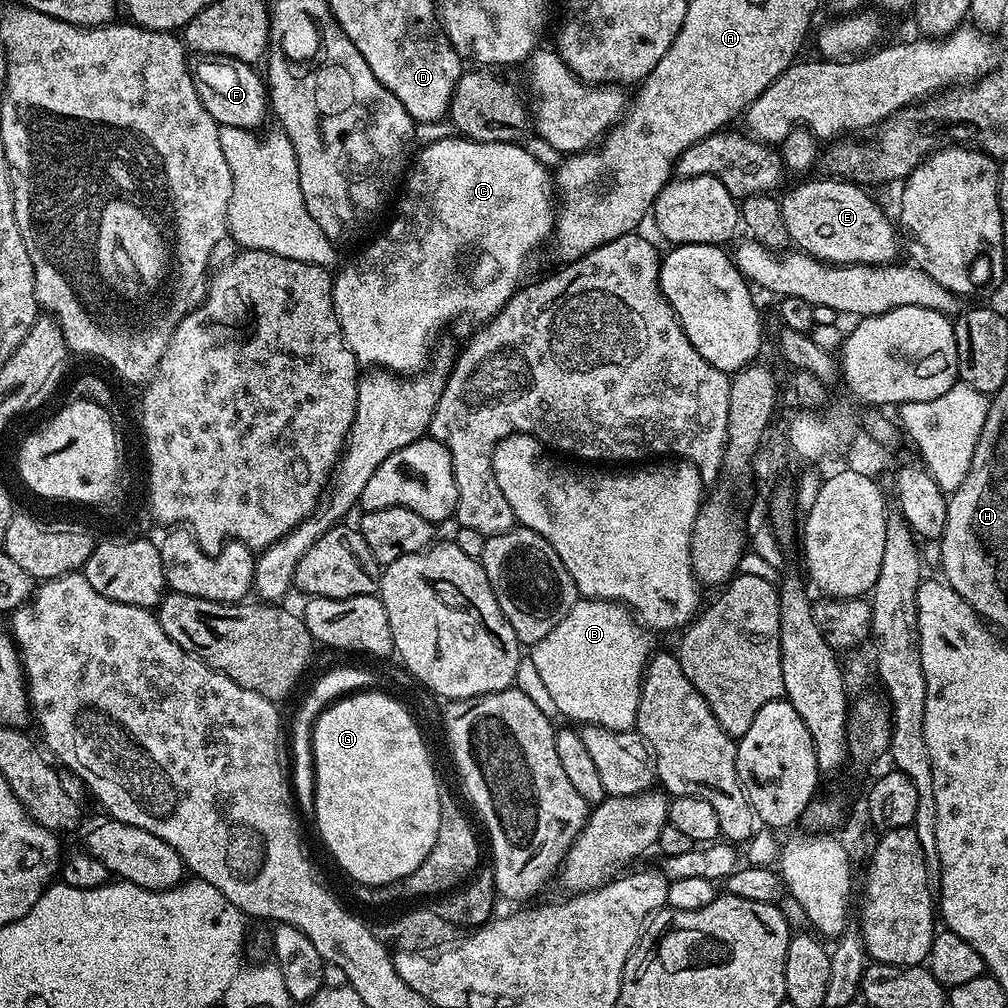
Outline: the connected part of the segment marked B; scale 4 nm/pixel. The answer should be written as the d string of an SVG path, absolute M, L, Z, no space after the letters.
M577 599L576 605L566 614L566 618L562 618L562 622L558 622L558 626L554 626L554 630L550 630L550 634L546 634L546 638L542 638L538 643L531 645L530 655L534 660L535 669L538 670L539 677L542 678L543 685L547 687L547 692L554 698L558 713L561 717L569 716L577 725L597 724L606 730L621 730L622 722L620 720L635 721L638 714L638 702L640 701L640 685L644 682L644 666L648 662L649 656L653 655L652 648L653 637L650 635L649 629L639 623L627 608L622 604L615 604L613 600L586 600Z

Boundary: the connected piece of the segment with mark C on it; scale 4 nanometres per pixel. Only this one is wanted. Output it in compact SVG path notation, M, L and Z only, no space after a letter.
M453 134L450 138L442 138L442 142L423 145L419 150L421 152L415 153L414 163L403 181L404 197L396 208L396 217L389 222L388 229L373 244L366 245L353 260L346 261L344 269L342 264L332 282L334 314L340 323L344 340L348 343L348 349L356 355L357 365L371 366L376 370L387 370L397 374L423 373L430 364L432 343L447 324L452 324L455 320L473 320L473 325L480 326L493 320L506 306L506 302L510 302L510 298L525 283L524 275L528 272L528 263L531 262L532 255L544 243L546 245L549 243L554 231L553 173L545 168L542 162L538 162L538 158L533 158L524 148L523 143L478 142Z

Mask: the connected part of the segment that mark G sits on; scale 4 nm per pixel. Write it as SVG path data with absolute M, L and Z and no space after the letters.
M363 690L337 700L321 712L312 730L312 756L315 760L315 817L314 824L328 847L328 852L340 863L340 868L348 876L357 880L357 885L396 884L403 881L430 854L434 842L438 838L438 822L440 821L440 793L442 785L436 777L437 765L428 752L428 745L417 717L403 703L400 704L392 696L381 690Z

